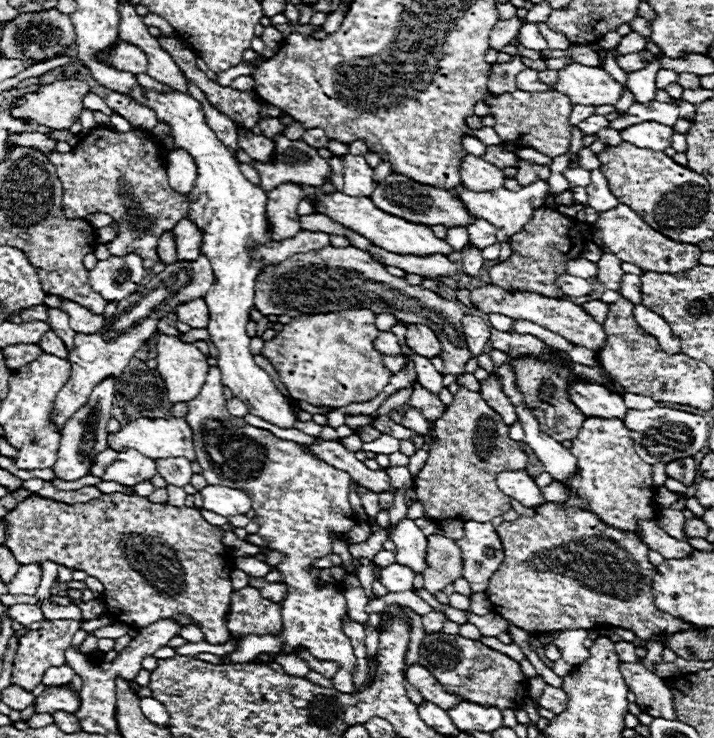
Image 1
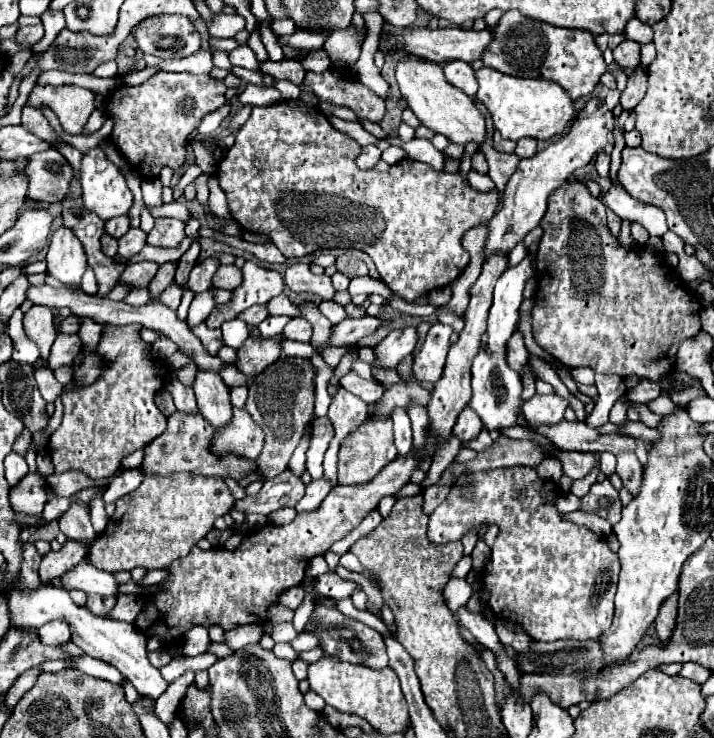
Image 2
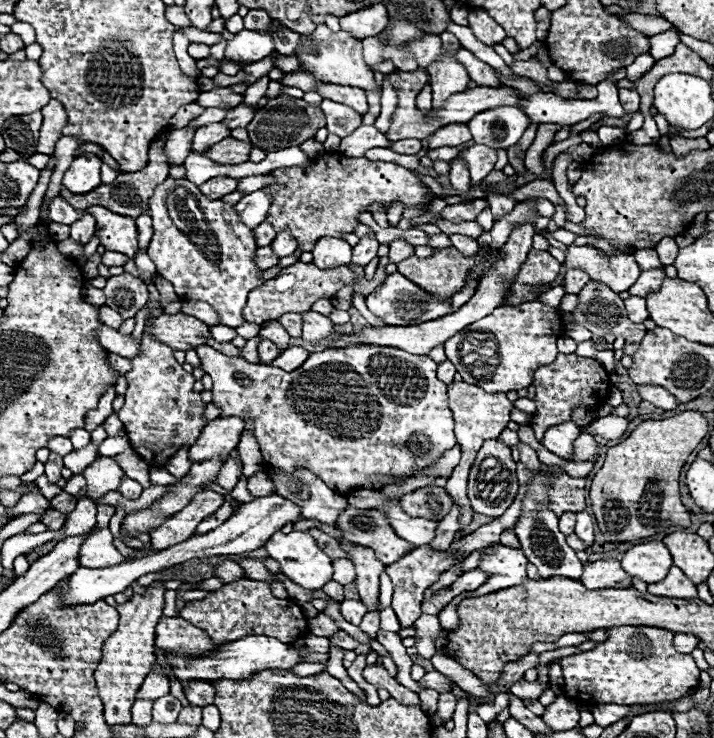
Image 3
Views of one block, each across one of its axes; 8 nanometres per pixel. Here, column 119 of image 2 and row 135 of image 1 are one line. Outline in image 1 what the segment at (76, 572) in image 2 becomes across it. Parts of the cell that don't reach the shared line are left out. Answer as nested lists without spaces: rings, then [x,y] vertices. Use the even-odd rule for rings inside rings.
[[[594,114],[594,116],[590,116],[590,118],[586,118],[584,122],[580,122],[578,124],[578,128],[580,128],[580,132],[584,134],[584,136],[590,136],[590,134],[598,134],[602,128],[606,128],[608,126],[608,120],[606,120],[606,116],[598,116],[598,114]]]

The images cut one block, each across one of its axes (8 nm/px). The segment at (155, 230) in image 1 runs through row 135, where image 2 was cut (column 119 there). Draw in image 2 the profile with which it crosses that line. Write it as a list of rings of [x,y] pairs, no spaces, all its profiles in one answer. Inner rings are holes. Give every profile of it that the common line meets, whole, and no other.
[[[156,72],[140,86],[118,86],[106,100],[108,114],[116,120],[110,140],[128,162],[144,176],[154,178],[162,166],[178,170],[186,158],[186,138],[200,118],[226,104],[226,86],[208,74]]]

